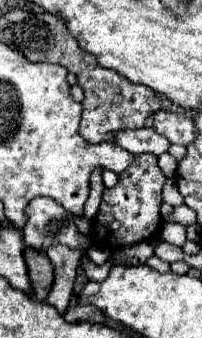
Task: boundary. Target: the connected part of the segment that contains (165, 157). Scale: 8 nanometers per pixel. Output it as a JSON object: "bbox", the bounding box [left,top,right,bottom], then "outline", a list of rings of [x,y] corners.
{"bbox":[158,152,177,178],"outline":[[[164,152],[158,156],[158,165],[166,178],[175,178],[177,162],[168,152]]]}

